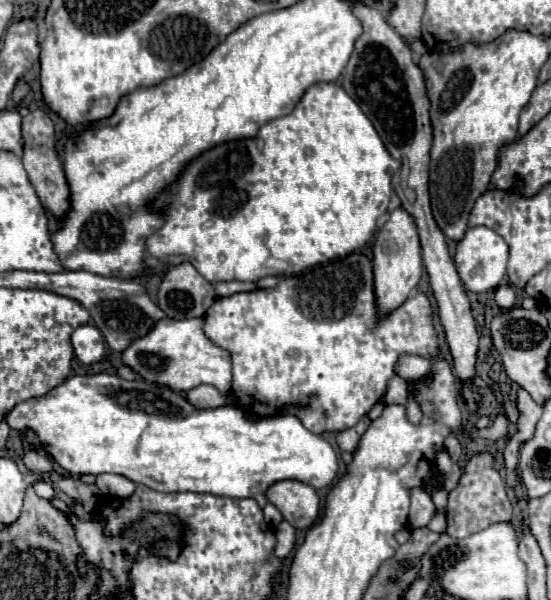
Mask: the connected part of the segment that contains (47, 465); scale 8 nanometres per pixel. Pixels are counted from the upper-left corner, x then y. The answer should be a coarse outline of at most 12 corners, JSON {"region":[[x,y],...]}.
{"region":[[28,450],[22,456],[32,472],[52,470],[54,460],[42,450]]}

